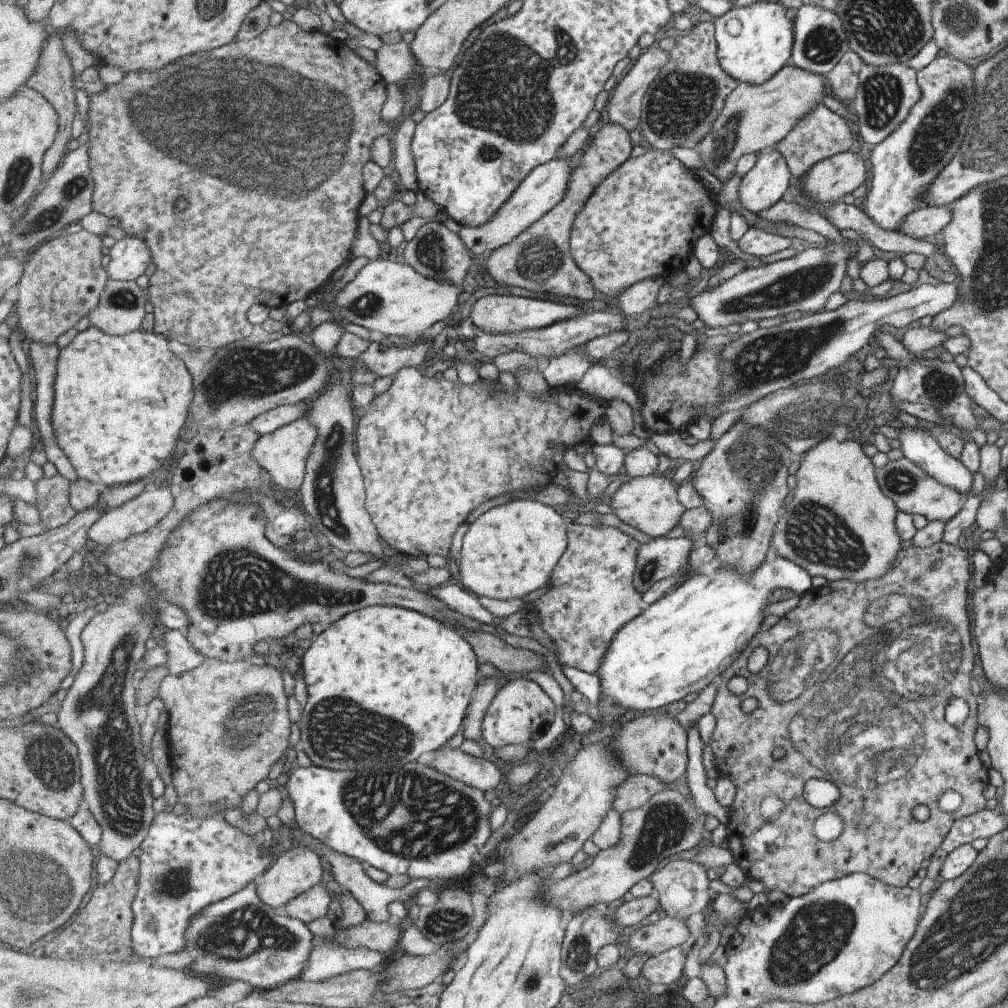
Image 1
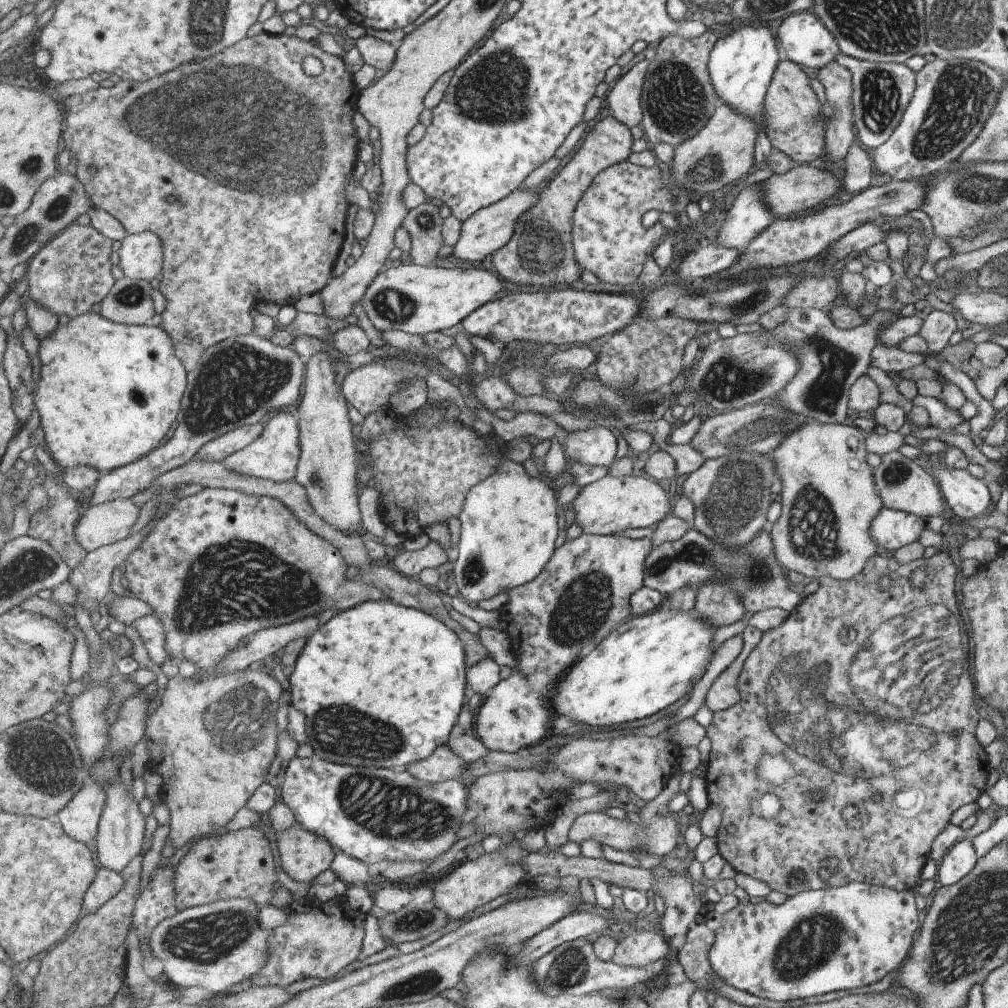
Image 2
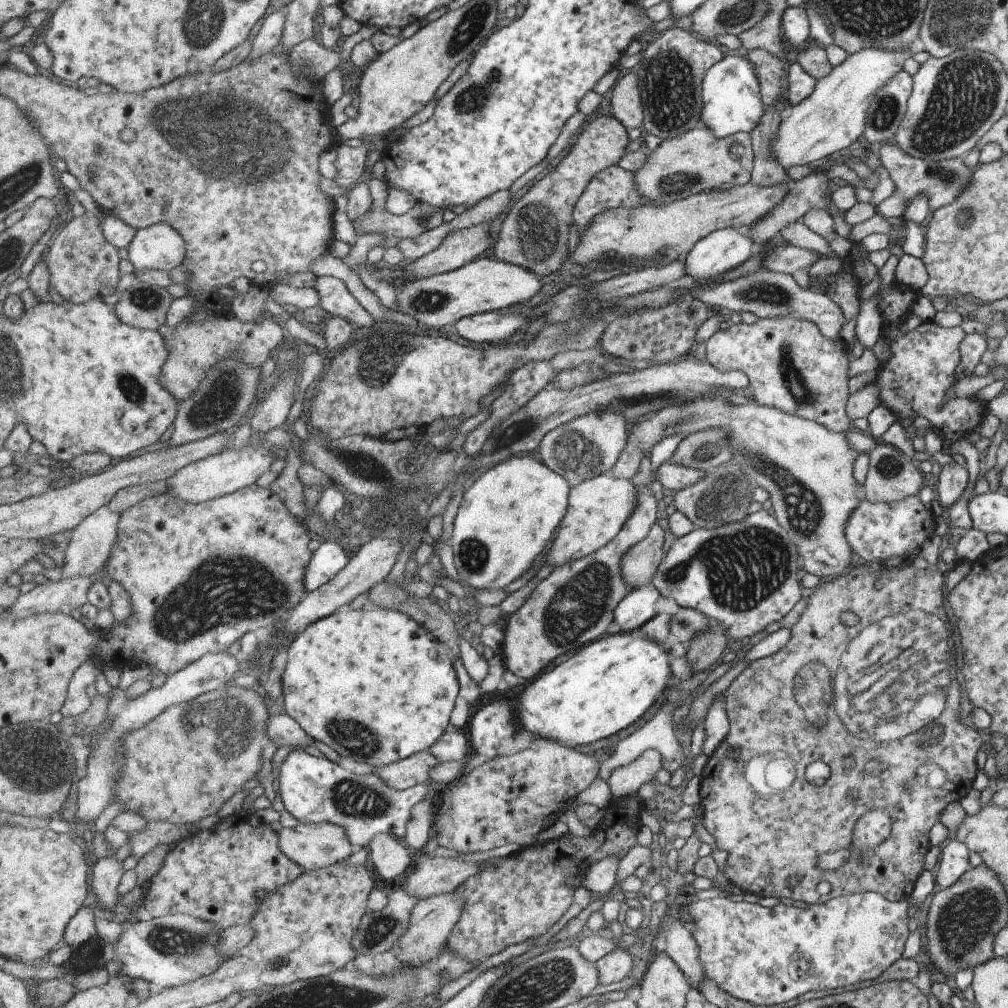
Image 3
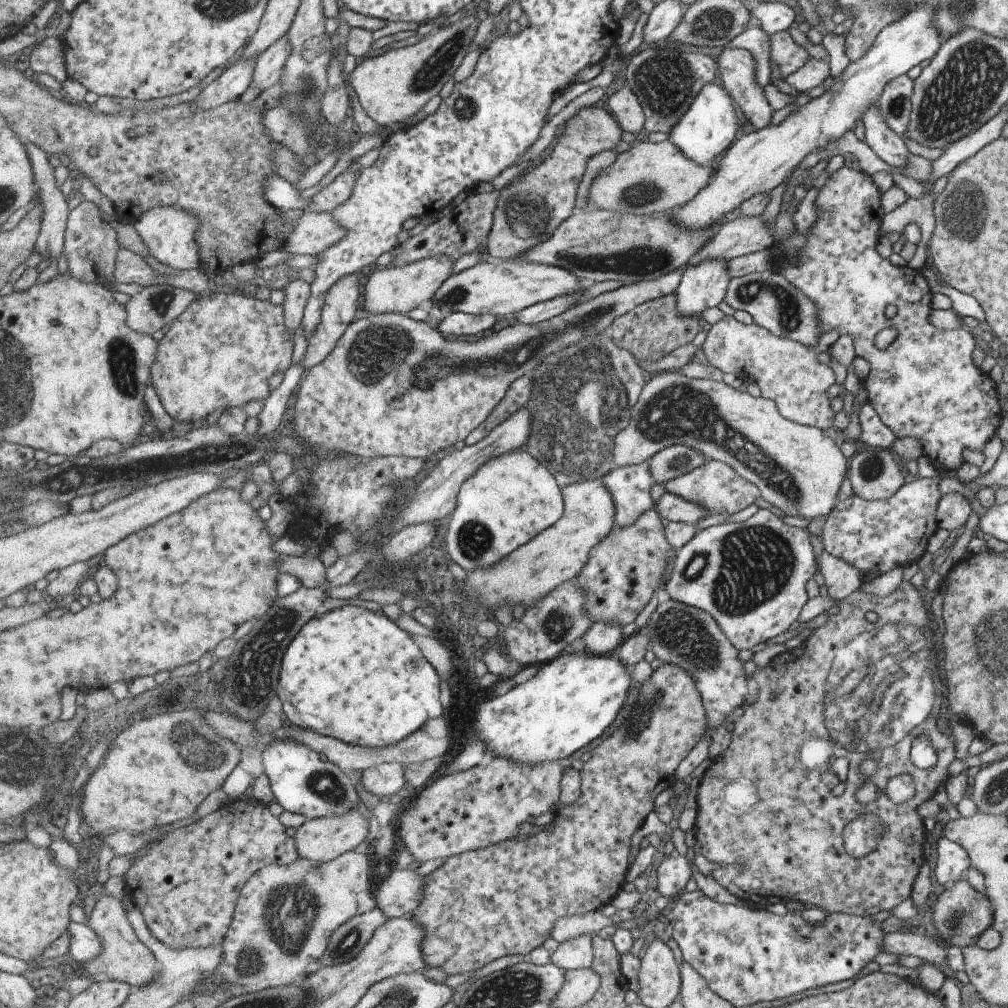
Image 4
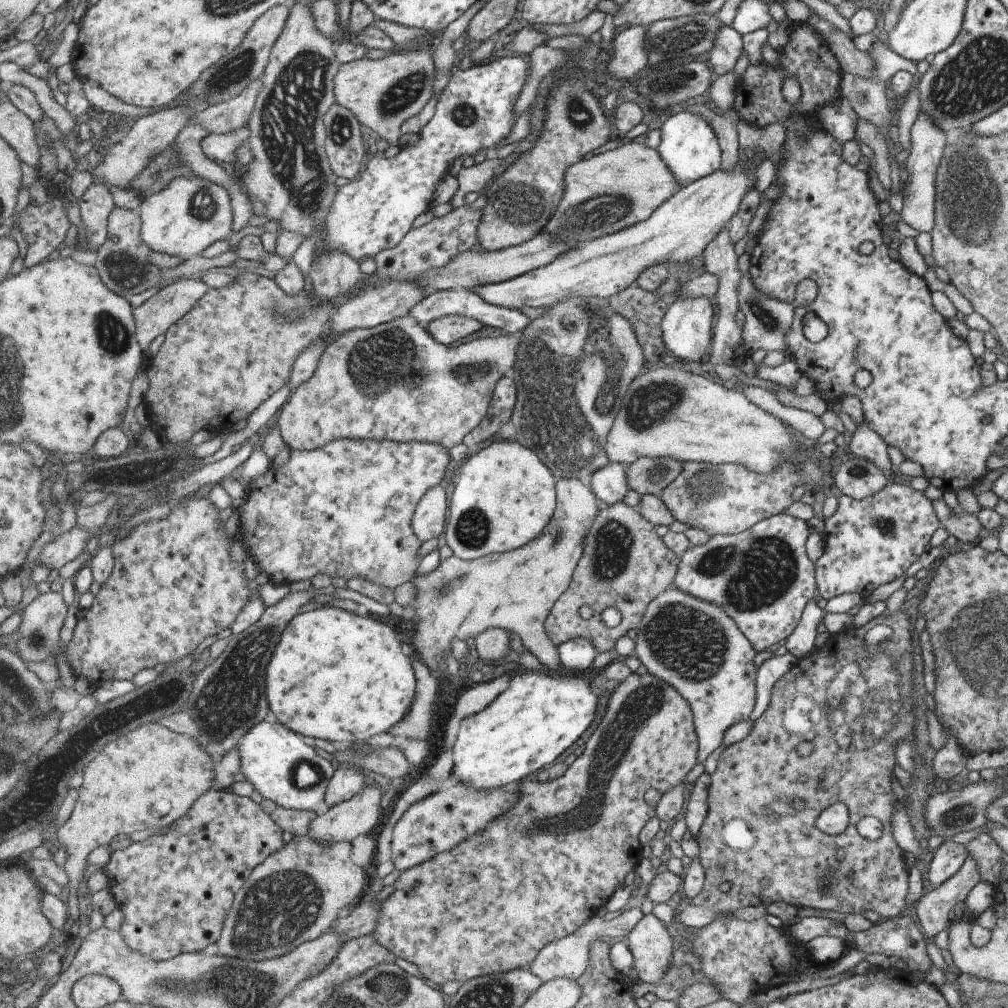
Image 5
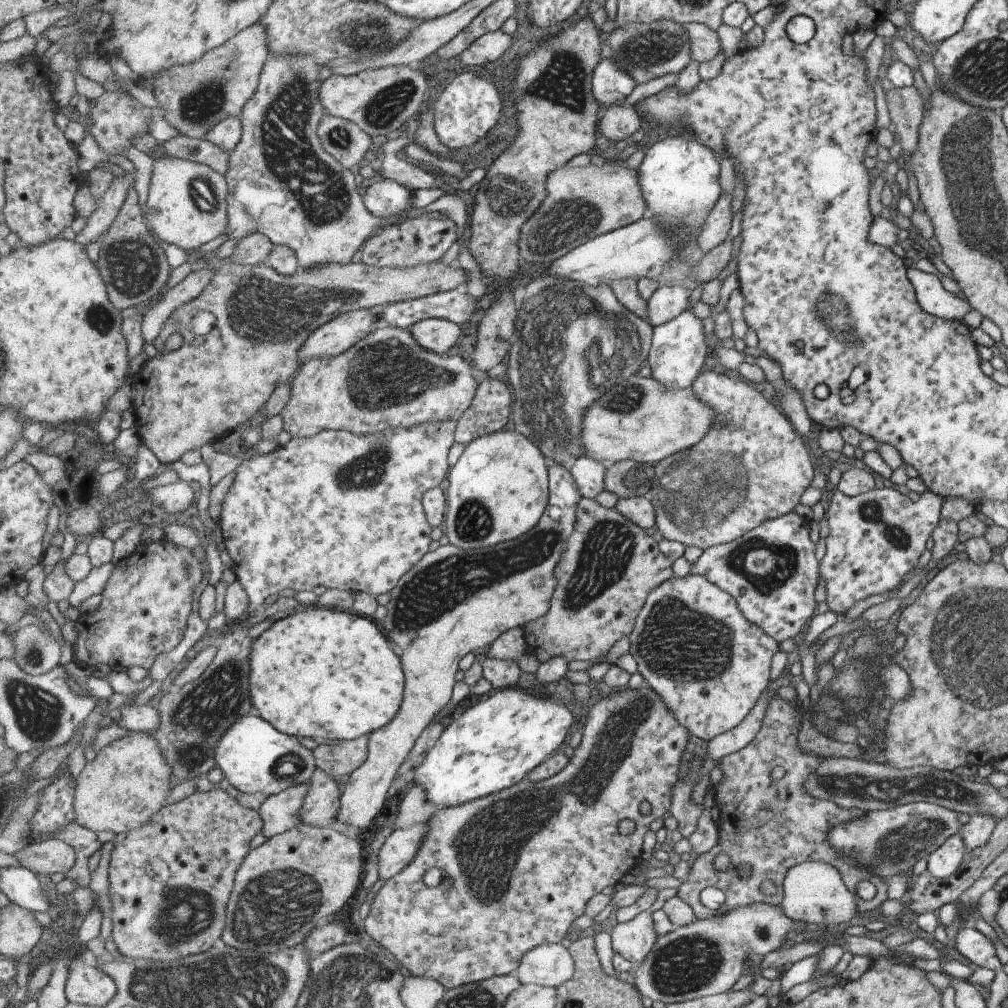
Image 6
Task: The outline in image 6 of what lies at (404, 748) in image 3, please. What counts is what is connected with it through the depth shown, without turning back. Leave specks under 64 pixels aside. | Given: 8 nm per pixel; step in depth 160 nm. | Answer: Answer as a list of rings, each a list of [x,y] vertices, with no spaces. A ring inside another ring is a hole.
[[[318,605],[306,606],[295,615],[279,619],[263,631],[254,642],[250,654],[250,697],[257,714],[269,721],[275,728],[288,735],[307,736],[315,740],[338,741],[359,739],[377,729],[387,726],[400,712],[405,686],[404,664],[399,656],[391,650],[385,634],[375,626],[373,619],[363,618],[357,612],[341,611]]]

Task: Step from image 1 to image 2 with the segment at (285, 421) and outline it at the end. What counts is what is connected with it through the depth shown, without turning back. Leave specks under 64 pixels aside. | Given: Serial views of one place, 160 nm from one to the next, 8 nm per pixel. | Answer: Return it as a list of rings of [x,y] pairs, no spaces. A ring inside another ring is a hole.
[[[257,423],[229,431],[203,446],[195,459],[222,463],[227,457],[253,444],[257,437],[261,436],[265,425],[265,423]]]

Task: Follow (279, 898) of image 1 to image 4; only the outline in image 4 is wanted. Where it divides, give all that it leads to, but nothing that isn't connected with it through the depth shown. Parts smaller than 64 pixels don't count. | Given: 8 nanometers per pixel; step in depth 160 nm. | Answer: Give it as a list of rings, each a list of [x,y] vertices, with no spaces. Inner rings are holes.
[[[355,807],[341,816],[308,819],[303,826],[297,829],[294,836],[300,856],[324,863],[355,850],[369,834],[369,815],[366,814],[369,813],[365,809]]]

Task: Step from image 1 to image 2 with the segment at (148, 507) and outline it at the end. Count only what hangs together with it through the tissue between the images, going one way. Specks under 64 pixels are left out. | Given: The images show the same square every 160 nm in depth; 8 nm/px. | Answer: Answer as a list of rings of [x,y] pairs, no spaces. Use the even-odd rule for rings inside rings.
[[[129,499],[90,506],[75,527],[77,542],[90,553],[129,538],[141,508]]]

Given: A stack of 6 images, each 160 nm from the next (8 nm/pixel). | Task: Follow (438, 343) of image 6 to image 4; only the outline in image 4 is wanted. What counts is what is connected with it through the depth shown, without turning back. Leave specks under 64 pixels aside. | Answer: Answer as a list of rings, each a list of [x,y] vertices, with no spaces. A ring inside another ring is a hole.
[[[461,311],[451,312],[440,318],[437,323],[439,331],[445,336],[475,336],[495,326],[498,317],[495,315],[472,315]]]

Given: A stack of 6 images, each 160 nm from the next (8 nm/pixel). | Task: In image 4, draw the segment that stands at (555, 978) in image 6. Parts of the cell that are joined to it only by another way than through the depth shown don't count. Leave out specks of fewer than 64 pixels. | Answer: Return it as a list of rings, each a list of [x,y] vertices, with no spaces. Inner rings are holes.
[[[589,933],[573,937],[571,942],[562,942],[550,956],[551,963],[565,970],[589,969],[592,960],[592,936]]]

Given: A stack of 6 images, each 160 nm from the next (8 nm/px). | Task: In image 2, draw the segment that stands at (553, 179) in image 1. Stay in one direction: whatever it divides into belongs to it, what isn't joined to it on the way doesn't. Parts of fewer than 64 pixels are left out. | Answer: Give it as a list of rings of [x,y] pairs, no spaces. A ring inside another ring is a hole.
[[[517,189],[502,201],[476,212],[471,219],[462,223],[459,242],[448,252],[461,260],[469,262],[483,262],[489,254],[494,255],[499,249],[507,246],[513,236],[518,218],[526,213],[540,199],[540,194],[532,192],[533,189],[521,191]]]

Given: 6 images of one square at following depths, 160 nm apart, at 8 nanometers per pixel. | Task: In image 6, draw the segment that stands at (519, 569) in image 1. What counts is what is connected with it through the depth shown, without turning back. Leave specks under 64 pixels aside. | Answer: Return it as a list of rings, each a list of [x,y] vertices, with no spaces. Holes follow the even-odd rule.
[[[508,427],[472,440],[448,476],[444,529],[449,542],[465,550],[492,547],[527,535],[545,514],[550,501],[550,474],[544,452],[517,429]]]

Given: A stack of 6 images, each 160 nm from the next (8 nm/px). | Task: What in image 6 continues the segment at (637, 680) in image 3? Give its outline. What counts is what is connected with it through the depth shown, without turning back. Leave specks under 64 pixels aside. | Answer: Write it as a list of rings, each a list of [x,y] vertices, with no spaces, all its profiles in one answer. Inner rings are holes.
[[[521,689],[493,690],[483,701],[471,704],[459,718],[453,718],[443,734],[426,752],[422,763],[412,769],[411,786],[422,787],[433,809],[451,808],[504,791],[519,784],[535,768],[544,763],[573,731],[573,710],[539,694]]]

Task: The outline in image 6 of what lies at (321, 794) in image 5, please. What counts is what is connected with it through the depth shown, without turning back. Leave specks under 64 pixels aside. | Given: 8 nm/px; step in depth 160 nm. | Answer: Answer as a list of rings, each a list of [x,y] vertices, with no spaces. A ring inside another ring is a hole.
[[[257,712],[239,719],[214,748],[217,766],[224,778],[241,793],[263,791],[268,797],[279,794],[296,783],[309,781],[316,768],[311,749],[305,748],[295,735],[275,728]]]

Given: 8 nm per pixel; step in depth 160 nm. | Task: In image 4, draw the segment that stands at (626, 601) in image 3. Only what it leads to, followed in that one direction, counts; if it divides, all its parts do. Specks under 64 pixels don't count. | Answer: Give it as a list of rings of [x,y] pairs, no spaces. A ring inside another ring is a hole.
[[[593,623],[584,635],[580,636],[582,650],[597,656],[609,656],[618,648],[617,641],[621,636],[623,625],[610,625],[607,623]]]

